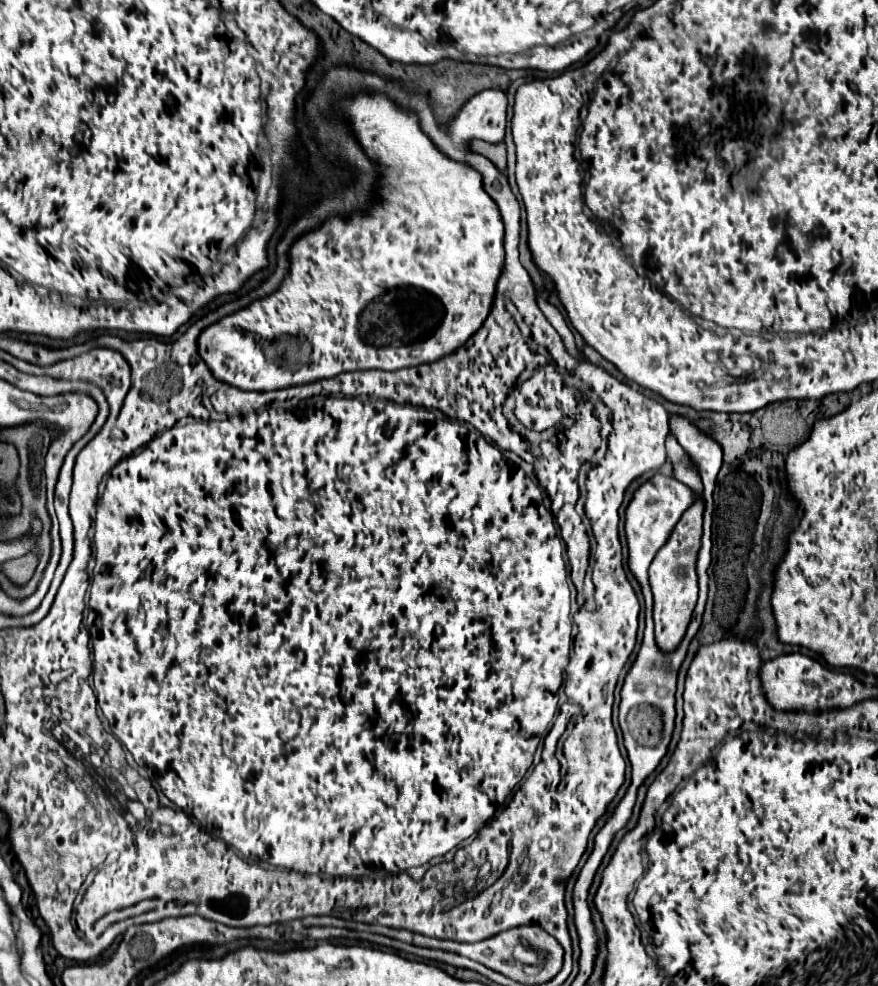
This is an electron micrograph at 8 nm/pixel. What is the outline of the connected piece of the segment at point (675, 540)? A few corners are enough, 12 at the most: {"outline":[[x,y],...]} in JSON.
{"outline":[[704,504],[650,564],[656,640],[674,650],[698,600]]}

